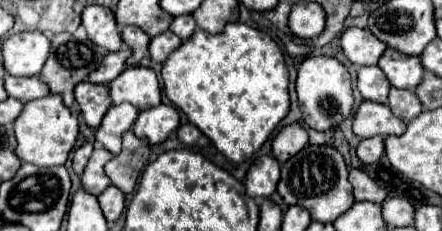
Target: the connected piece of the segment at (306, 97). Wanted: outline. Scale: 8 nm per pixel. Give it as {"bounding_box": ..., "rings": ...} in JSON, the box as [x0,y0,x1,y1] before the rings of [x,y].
{"bounding_box":[297,57,353,131],"rings":[[[307,57],[297,75],[297,99],[303,119],[309,127],[325,131],[337,127],[343,119],[349,117],[353,107],[351,77],[347,69],[335,57]]]}

